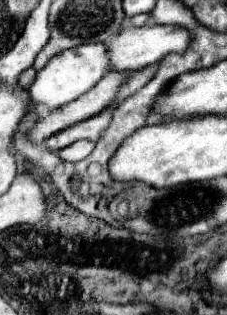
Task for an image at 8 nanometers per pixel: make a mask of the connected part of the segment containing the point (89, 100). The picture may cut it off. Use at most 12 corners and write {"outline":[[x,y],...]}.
{"outline":[[106,73],[26,133],[32,143],[100,113],[128,73]]}

